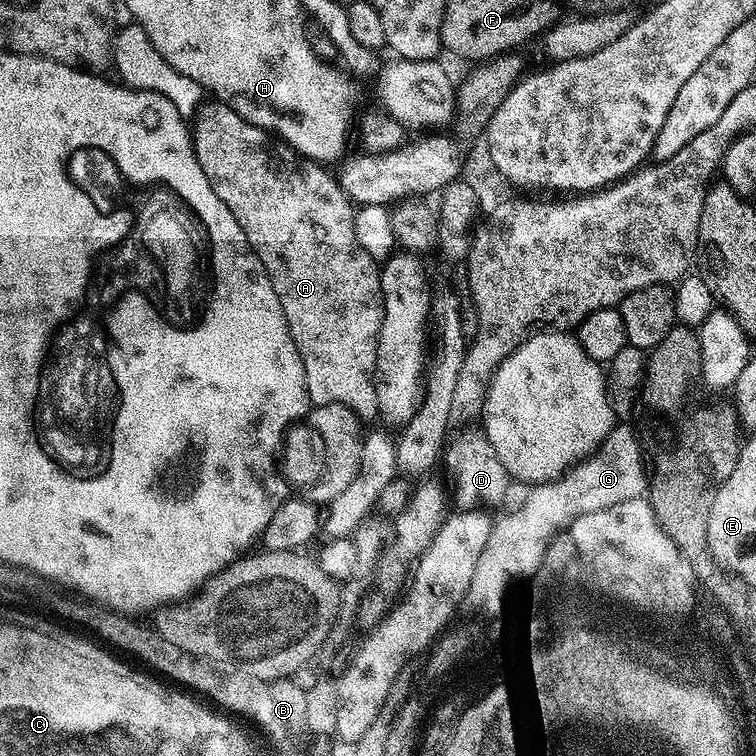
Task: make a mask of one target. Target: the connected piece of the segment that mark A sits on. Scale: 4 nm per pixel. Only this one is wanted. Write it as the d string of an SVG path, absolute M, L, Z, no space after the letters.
M212 98L207 102L201 103L196 109L194 123L190 128L192 134L192 145L196 151L198 162L206 173L206 179L210 181L210 186L214 186L214 194L226 202L230 214L242 226L242 234L246 234L246 242L252 248L254 254L262 262L270 282L274 286L274 294L278 294L278 302L282 302L282 314L286 318L286 326L294 338L294 346L298 346L298 354L302 358L302 366L306 374L306 390L308 391L308 402L312 406L326 406L327 404L341 404L348 407L361 421L376 420L379 417L378 394L376 393L376 338L380 334L382 318L384 317L384 299L380 289L380 268L378 262L370 256L359 245L358 238L355 237L355 216L357 209L351 200L342 190L339 179L327 172L323 163L308 159L294 151L289 144L277 143L277 148L271 144L269 133L264 129L246 122L230 106L220 103L219 100Z

